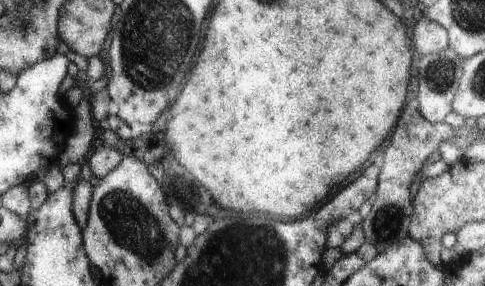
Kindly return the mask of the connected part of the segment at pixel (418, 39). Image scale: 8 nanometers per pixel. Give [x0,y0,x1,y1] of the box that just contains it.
[411,16,448,55]

